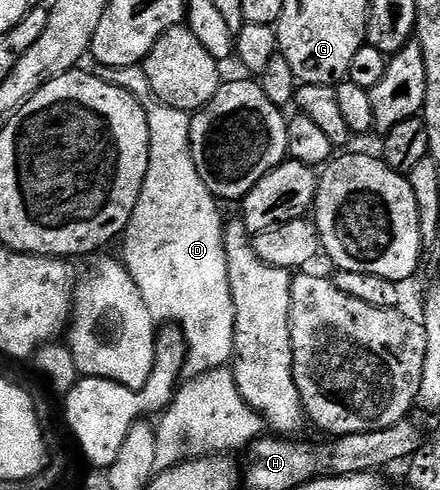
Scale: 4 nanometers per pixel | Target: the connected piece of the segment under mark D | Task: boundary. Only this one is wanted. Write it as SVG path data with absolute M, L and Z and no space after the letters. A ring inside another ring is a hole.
M143 65L126 68L96 66L94 73L103 82L112 82L130 92L139 100L140 107L146 112L150 124L150 164L134 216L124 229L124 256L122 263L138 286L150 315L156 324L175 324L184 333L184 344L188 351L184 360L184 374L197 378L211 370L227 367L234 352L234 300L232 299L232 280L228 254L224 251L224 222L220 219L218 199L202 184L198 168L194 164L190 144L189 111L170 108L154 96L150 80L146 80Z

